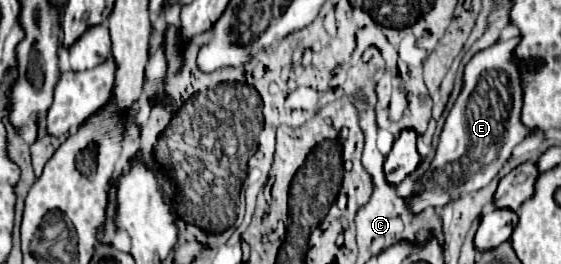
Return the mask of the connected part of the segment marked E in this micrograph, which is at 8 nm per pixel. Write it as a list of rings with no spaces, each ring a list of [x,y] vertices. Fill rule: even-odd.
[[[514,36],[506,42],[494,44],[478,52],[464,70],[464,88],[458,96],[454,108],[446,118],[446,126],[440,134],[440,144],[436,158],[430,164],[428,172],[420,180],[420,192],[410,196],[414,200],[414,212],[424,212],[446,204],[450,196],[462,192],[474,192],[490,184],[490,180],[500,172],[500,168],[512,156],[512,150],[536,130],[522,124],[522,74],[538,66],[538,60],[528,60],[526,66],[522,60],[514,58],[514,50],[520,44],[520,36]],[[496,96],[500,102],[496,104]]]

